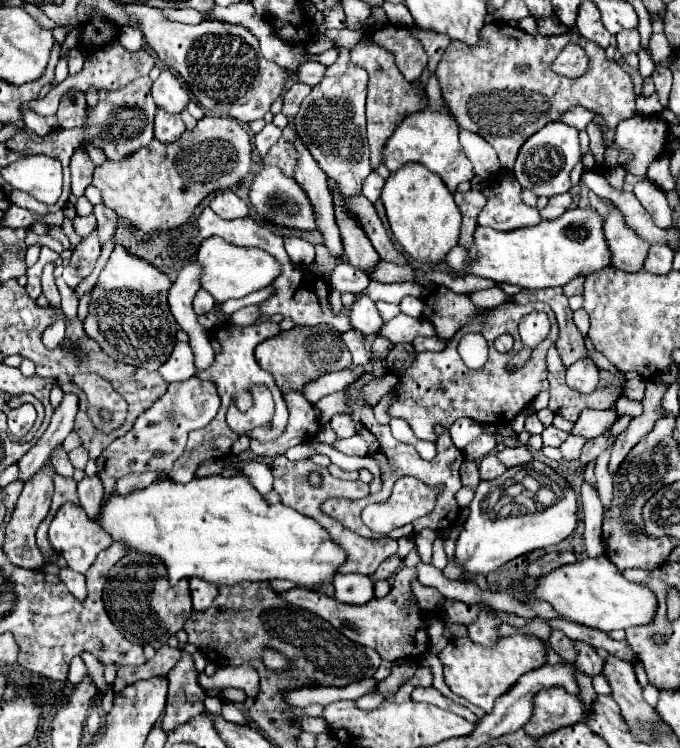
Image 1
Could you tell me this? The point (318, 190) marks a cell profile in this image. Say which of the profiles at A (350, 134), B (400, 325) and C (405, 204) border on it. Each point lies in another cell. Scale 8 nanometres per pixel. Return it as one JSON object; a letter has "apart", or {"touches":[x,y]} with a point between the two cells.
{"A":{"touches":[313,157]},"B":"apart","C":"apart"}

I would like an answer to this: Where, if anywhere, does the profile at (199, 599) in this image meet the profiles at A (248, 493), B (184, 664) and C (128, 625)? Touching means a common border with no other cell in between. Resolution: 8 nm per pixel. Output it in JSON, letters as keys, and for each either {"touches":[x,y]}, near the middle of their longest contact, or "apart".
{"A":{"touches":[204,580]},"B":"apart","C":{"touches":[190,594]}}

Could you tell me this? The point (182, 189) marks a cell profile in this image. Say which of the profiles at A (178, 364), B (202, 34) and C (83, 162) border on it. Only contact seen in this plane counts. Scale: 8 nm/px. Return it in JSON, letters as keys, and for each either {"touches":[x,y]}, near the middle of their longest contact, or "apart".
{"A":"apart","B":{"touches":[228,116]},"C":{"touches":[92,175]}}

